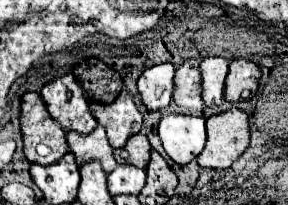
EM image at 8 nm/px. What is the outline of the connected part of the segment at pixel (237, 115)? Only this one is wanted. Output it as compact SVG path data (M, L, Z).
M231 108L207 118L207 144L197 156L203 168L229 168L249 146L249 116Z

